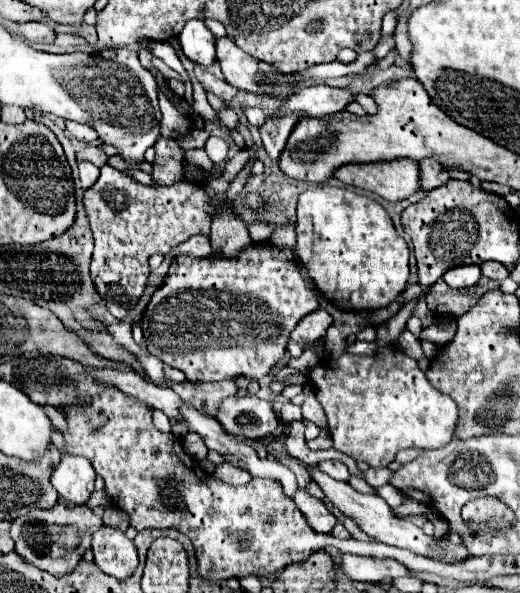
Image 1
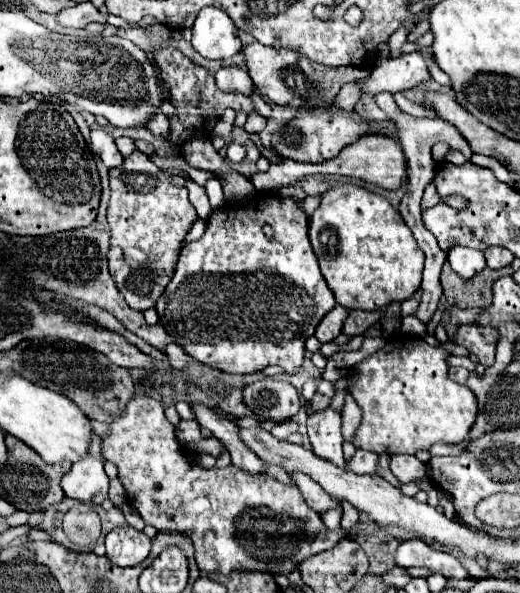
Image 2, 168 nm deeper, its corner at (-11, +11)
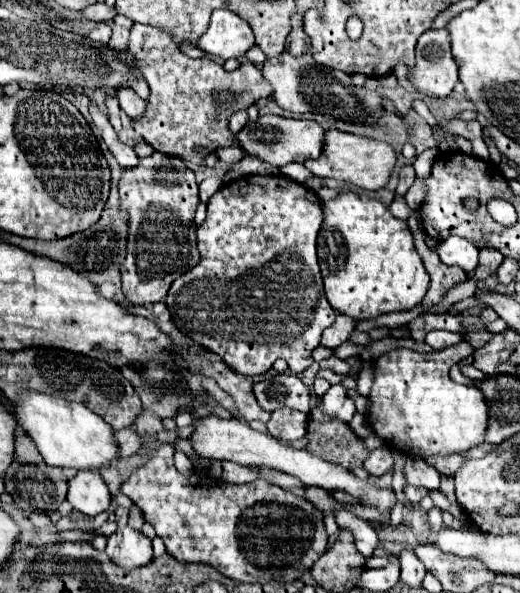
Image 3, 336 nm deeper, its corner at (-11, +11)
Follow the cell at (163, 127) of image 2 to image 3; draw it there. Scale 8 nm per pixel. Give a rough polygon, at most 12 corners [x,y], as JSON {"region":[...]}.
{"region":[[119,89],[121,109],[131,119],[143,117],[145,103],[133,89]]}

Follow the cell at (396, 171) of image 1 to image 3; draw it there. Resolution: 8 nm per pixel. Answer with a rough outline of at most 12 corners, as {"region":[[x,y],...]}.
{"region":[[327,131],[305,167],[377,191],[397,153],[385,141]]}

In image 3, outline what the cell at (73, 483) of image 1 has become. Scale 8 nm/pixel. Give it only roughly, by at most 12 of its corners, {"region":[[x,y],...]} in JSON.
{"region":[[97,471],[69,479],[67,501],[95,517],[109,509],[111,493]]}

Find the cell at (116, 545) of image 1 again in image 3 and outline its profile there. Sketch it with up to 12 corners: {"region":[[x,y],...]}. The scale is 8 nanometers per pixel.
{"region":[[129,525],[107,537],[105,553],[123,569],[153,559],[151,539]]}

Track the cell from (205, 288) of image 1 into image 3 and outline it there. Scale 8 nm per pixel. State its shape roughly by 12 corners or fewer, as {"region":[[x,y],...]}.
{"region":[[225,183],[175,327],[241,375],[305,371],[335,309],[319,197]]}

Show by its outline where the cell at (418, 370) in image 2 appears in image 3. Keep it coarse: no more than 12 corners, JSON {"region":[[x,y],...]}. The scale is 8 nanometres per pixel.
{"region":[[467,341],[373,363],[367,423],[405,455],[483,443],[487,405],[449,369]]}

